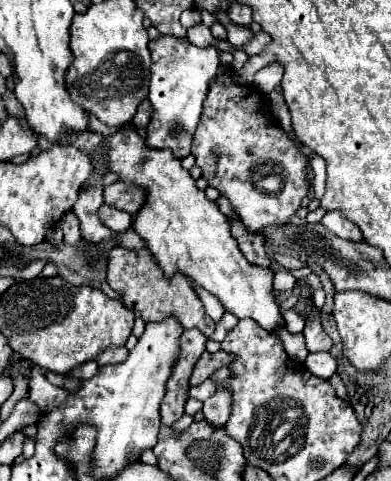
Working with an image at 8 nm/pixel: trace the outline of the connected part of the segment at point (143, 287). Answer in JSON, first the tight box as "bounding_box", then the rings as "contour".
{"bounding_box":[107,249,215,337],"contour":[[[111,249],[107,255],[107,283],[123,295],[127,309],[139,313],[145,323],[175,317],[185,329],[197,327],[205,337],[211,337],[215,331],[215,321],[207,317],[203,303],[191,289],[187,277],[183,273],[163,277],[163,271],[159,269],[159,265],[155,265],[155,261],[151,261],[151,253],[147,253],[147,249]]]}

